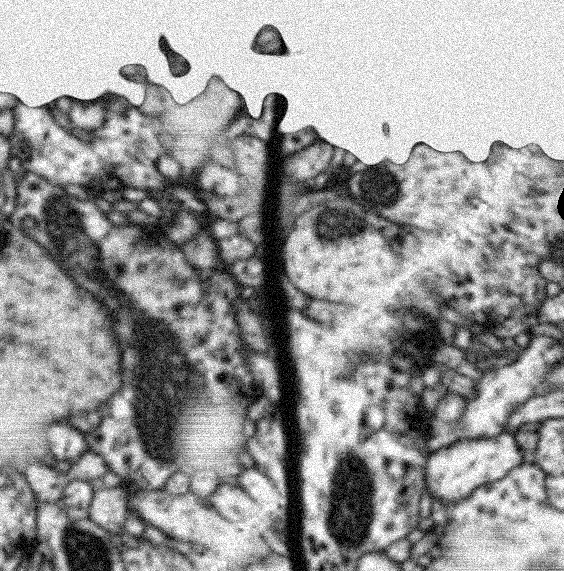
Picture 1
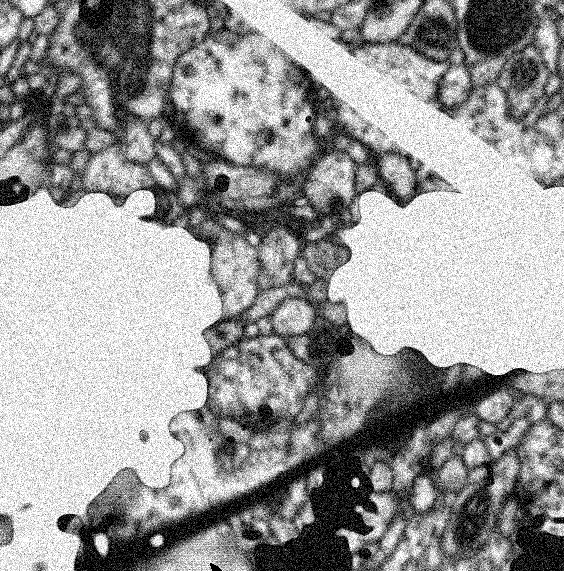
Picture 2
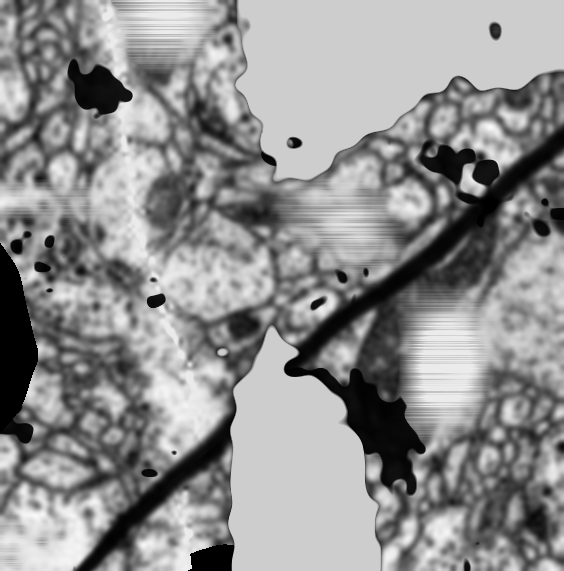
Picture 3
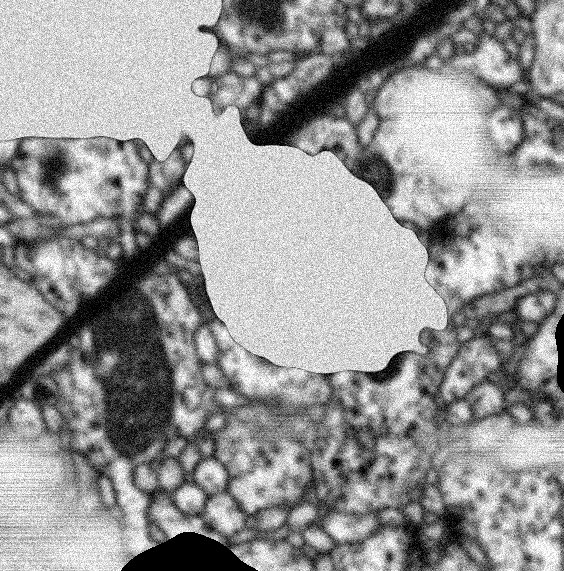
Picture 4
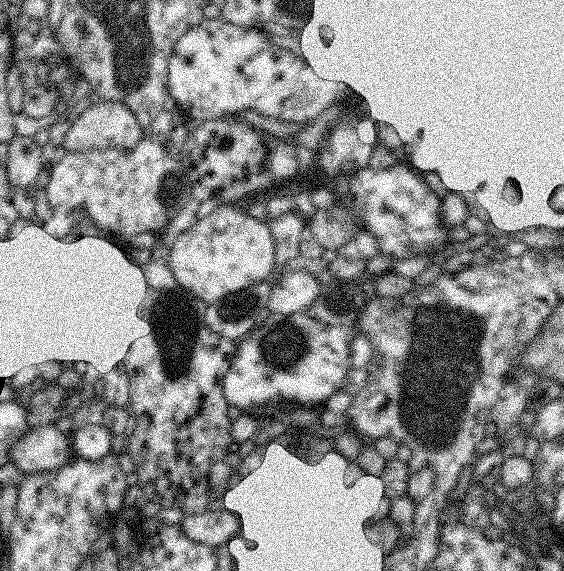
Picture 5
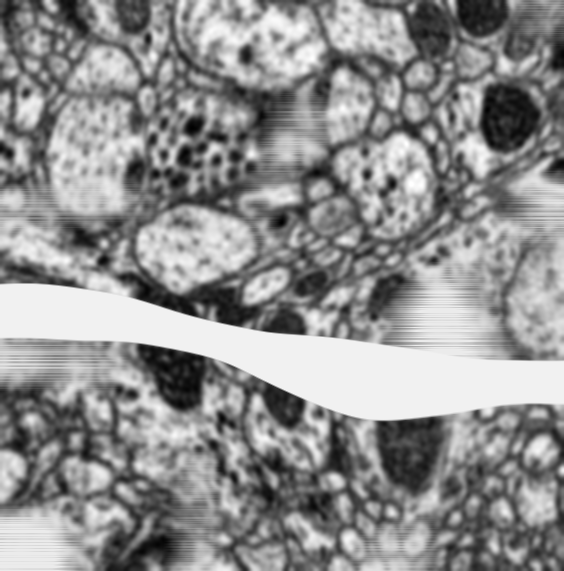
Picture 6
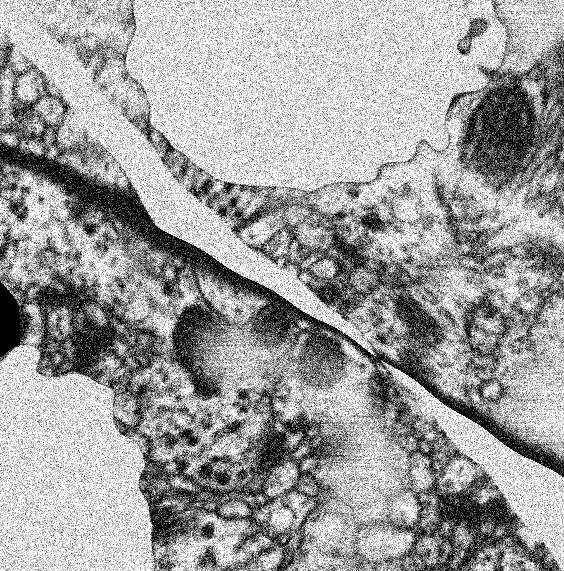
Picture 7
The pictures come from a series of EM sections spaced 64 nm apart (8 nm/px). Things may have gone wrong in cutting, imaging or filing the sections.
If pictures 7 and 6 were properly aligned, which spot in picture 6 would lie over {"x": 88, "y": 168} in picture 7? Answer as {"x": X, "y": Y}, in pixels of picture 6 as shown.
{"x": 95, "y": 110}

